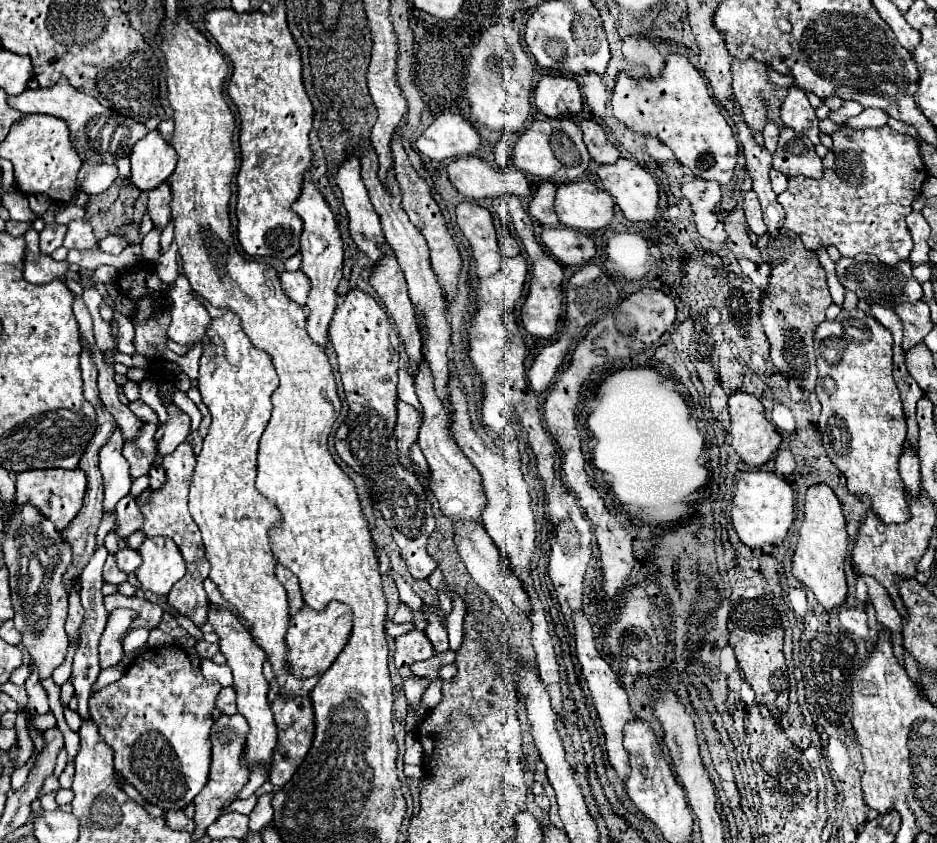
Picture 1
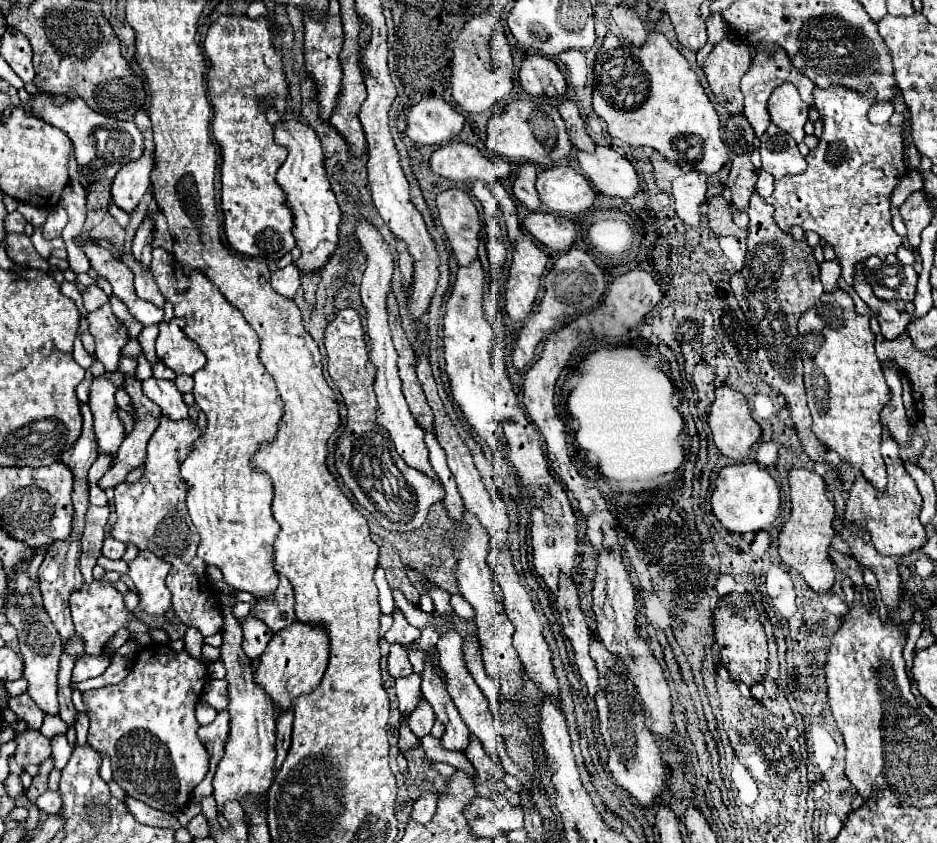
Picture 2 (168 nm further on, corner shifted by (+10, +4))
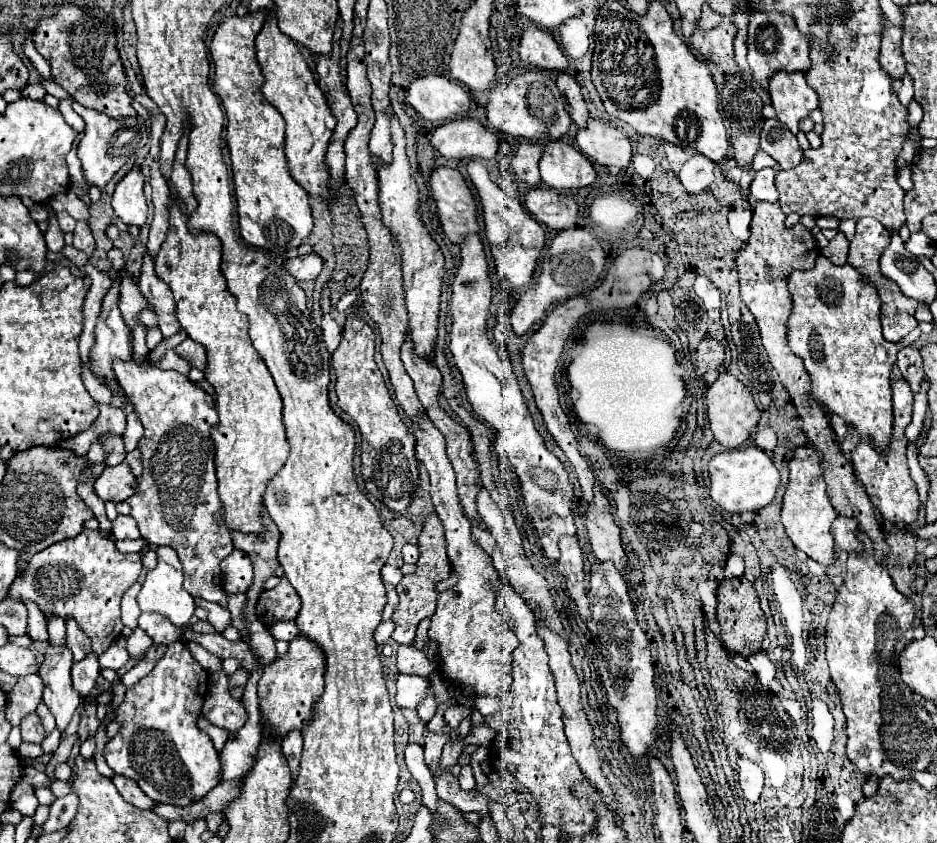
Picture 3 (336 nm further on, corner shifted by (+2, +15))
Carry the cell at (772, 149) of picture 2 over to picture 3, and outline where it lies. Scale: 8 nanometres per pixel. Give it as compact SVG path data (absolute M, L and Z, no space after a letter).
M768 118L762 128L760 136L760 150L770 154L780 170L788 170L798 166L798 160L802 160L802 148L796 140L796 136L776 118Z

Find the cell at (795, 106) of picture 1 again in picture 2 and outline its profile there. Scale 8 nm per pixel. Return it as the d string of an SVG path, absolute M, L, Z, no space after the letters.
M782 83L776 87L768 99L768 111L772 123L782 131L790 133L796 143L804 141L804 123L808 119L808 105L800 99L798 89L792 83Z

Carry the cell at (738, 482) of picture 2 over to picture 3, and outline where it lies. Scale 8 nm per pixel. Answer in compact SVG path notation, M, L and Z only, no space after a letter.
M758 446L736 448L716 454L708 462L708 474L710 474L710 498L726 512L738 512L738 514L758 512L760 508L764 508L774 500L774 494L780 486L780 474L776 466L772 464L770 456Z

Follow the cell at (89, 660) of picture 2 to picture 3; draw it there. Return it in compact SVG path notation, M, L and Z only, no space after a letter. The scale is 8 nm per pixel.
M90 654L88 660L82 660L72 666L72 686L80 696L90 694L98 676L100 676L100 666L98 666L98 658L94 654Z

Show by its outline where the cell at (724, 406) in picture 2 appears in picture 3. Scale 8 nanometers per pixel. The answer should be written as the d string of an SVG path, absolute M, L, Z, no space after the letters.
M722 372L718 376L718 380L714 384L710 384L708 392L706 392L706 414L708 414L708 422L710 422L710 430L714 434L714 438L724 446L724 448L738 448L742 446L752 428L758 424L760 420L760 412L752 400L752 394L748 392L748 388L736 380L734 376L730 376L728 372Z

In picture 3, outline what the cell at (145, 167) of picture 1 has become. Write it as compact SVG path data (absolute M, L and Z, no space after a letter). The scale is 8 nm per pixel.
M128 172L116 186L112 196L114 216L120 218L126 226L142 228L148 218L148 206L144 198L144 174L142 172Z

